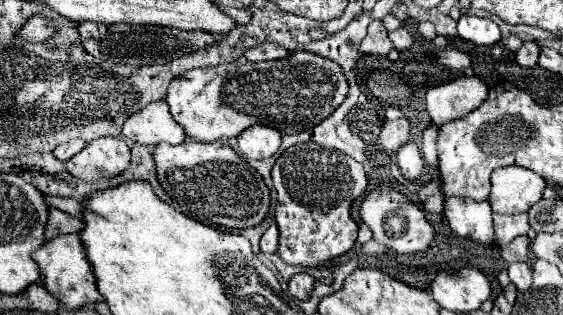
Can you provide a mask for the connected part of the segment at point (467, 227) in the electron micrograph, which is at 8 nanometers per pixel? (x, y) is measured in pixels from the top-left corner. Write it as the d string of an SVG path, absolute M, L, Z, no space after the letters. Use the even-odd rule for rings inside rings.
M448 198L444 204L444 214L450 228L464 238L472 238L480 244L494 242L492 210L488 202L476 202L470 198Z

